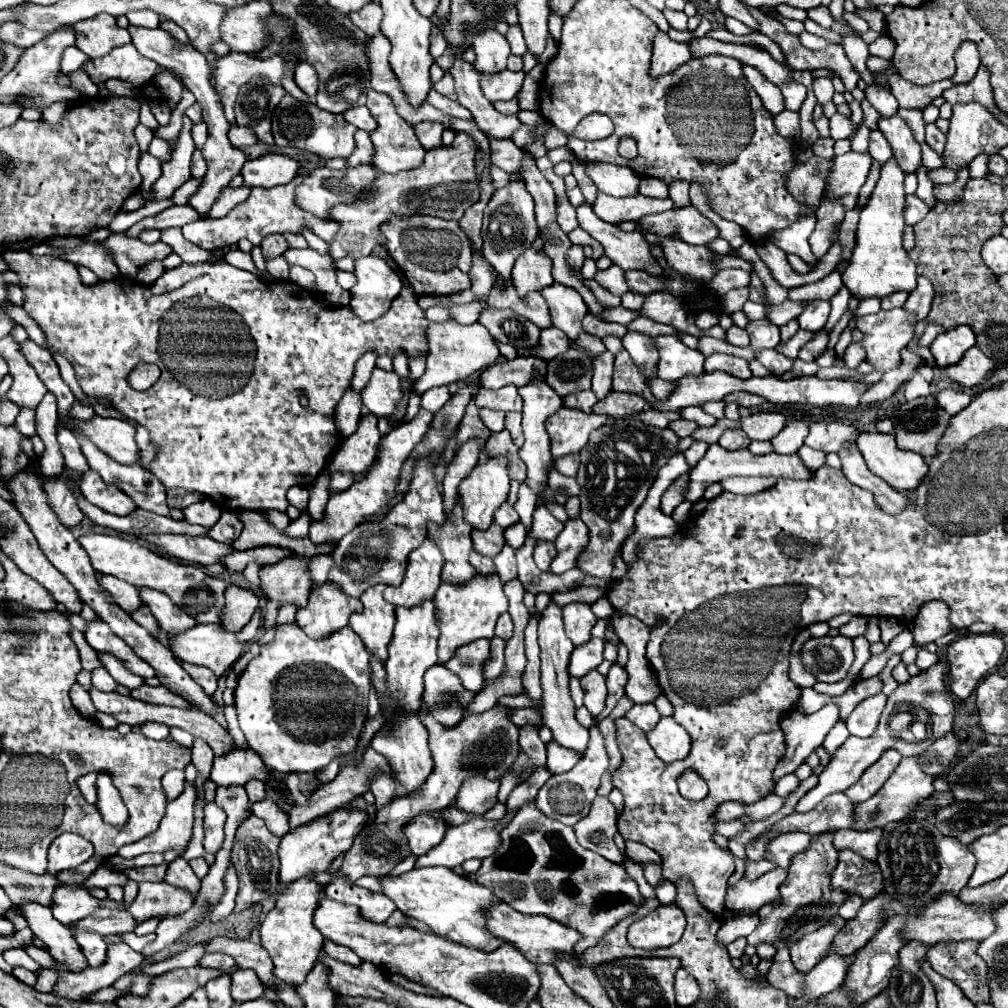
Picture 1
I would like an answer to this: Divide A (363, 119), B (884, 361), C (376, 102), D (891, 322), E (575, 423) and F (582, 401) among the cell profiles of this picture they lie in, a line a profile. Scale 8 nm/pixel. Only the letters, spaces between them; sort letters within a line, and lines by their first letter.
A
B D
C
E
F

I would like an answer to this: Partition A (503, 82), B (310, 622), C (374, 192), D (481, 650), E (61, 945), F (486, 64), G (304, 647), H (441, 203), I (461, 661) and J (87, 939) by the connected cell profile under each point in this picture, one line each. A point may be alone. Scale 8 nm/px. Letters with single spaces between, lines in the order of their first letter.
A
B
C H
D I
E
F
G
J

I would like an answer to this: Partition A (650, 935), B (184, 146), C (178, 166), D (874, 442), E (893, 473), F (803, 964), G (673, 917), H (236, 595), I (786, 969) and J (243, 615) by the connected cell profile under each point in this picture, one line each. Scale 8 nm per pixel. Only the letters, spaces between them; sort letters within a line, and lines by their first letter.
A G
B C
D E
F
H J
I

